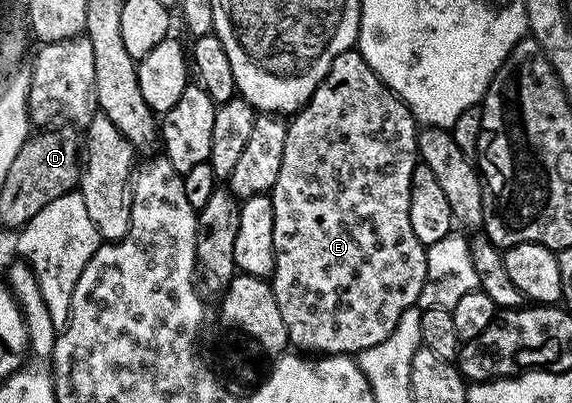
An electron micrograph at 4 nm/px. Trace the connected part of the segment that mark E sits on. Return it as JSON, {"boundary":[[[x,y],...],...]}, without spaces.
{"boundary":[[[355,48],[341,52],[341,56],[333,60],[325,80],[321,80],[311,99],[287,122],[285,152],[281,152],[281,172],[277,172],[277,180],[269,192],[273,204],[273,256],[275,257],[275,267],[271,269],[269,281],[277,300],[277,308],[281,308],[281,320],[285,320],[287,341],[292,347],[303,352],[314,352],[319,356],[329,354],[358,356],[363,350],[380,344],[390,336],[397,328],[401,314],[410,306],[416,305],[418,297],[421,296],[422,285],[425,284],[427,270],[426,249],[421,244],[421,240],[417,240],[417,235],[413,232],[413,224],[409,224],[409,192],[413,180],[413,168],[417,164],[416,133],[417,123],[411,110],[376,76],[373,68],[369,68],[367,61]]]}

